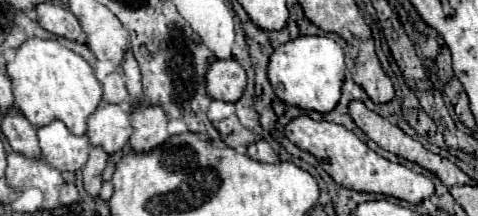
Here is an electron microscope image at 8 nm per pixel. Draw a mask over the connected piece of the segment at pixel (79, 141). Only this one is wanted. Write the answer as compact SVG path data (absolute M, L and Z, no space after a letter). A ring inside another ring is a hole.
M61 120L37 128L37 136L39 136L43 158L49 166L61 172L75 172L83 168L83 164L87 162L89 148L91 148L87 136L71 134Z

